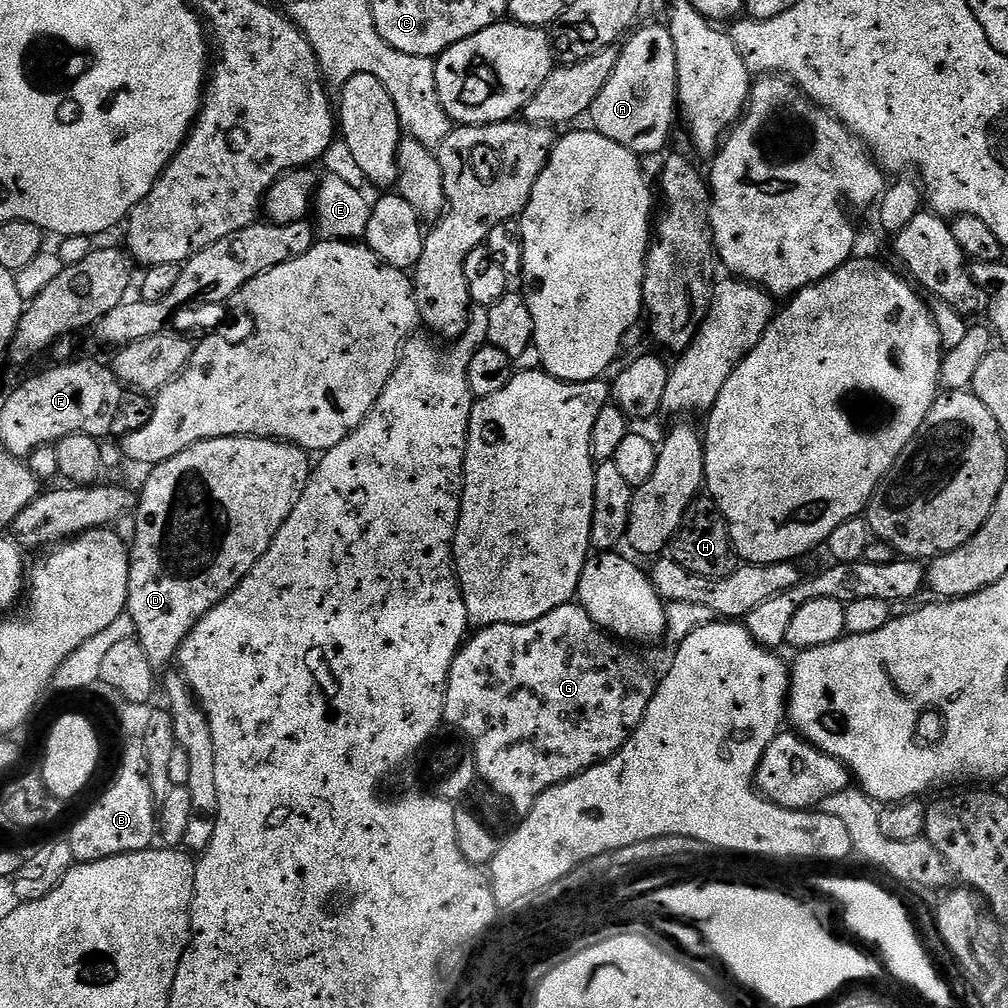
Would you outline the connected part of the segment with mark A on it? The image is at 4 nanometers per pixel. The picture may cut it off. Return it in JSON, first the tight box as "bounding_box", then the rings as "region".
{"bounding_box":[590,23,678,158],"region":[[[663,23],[637,27],[623,41],[618,66],[614,66],[610,82],[602,86],[602,94],[594,98],[590,119],[595,131],[638,157],[647,158],[667,146],[672,123],[678,120],[678,101],[674,38]]]}

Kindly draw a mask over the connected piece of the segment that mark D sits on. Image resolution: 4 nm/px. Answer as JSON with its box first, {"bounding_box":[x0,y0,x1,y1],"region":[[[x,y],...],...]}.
{"bounding_box":[126,436,310,670],"region":[[[227,436],[226,438],[214,438],[213,440],[203,440],[186,450],[182,454],[174,454],[166,462],[155,465],[152,472],[144,480],[144,489],[139,489],[138,503],[134,509],[134,519],[136,521],[136,533],[130,541],[130,555],[128,565],[130,566],[130,578],[128,579],[128,606],[126,614],[134,622],[136,627],[135,639],[140,641],[142,650],[146,650],[146,658],[150,658],[152,667],[160,670],[163,664],[168,664],[177,659],[180,647],[184,639],[194,630],[194,626],[214,606],[218,606],[224,601],[235,588],[254,570],[254,566],[270,550],[272,539],[282,530],[282,522],[290,518],[294,506],[298,506],[298,498],[308,485],[310,475],[309,453],[298,447],[296,444],[285,444],[283,440],[263,440],[257,436]]]}

